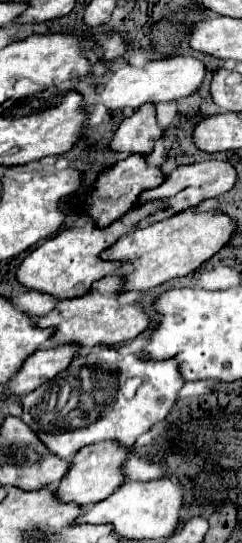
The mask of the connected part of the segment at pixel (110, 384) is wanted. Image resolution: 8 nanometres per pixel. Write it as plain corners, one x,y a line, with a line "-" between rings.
103,348
101,352
79,358
79,384
81,388
79,394
75,394
77,398
69,394
69,402
63,406
53,404
49,382
21,398
21,418
37,438
45,442
49,452
61,460
71,460
83,446
105,440
115,440
125,448
131,446
137,436
169,414
175,404
175,394
185,382
175,360
141,360
137,354
129,354
119,360
115,348

